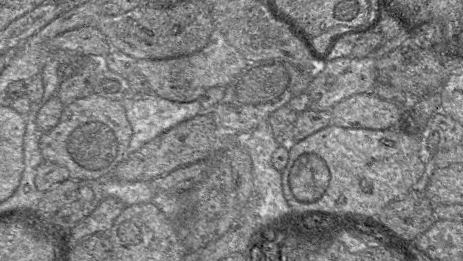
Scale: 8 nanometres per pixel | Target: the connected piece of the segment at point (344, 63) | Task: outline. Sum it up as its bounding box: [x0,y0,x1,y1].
[307,56,377,111]

